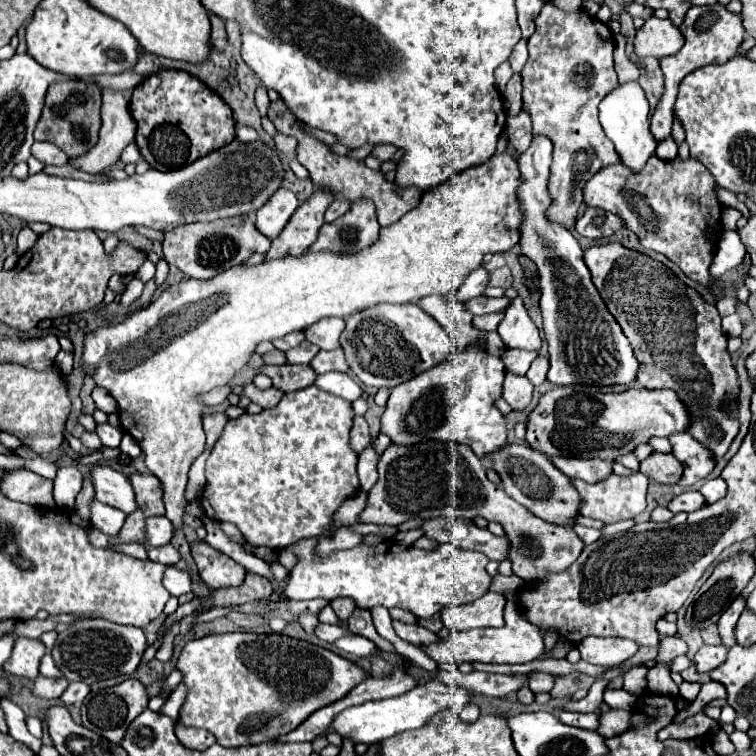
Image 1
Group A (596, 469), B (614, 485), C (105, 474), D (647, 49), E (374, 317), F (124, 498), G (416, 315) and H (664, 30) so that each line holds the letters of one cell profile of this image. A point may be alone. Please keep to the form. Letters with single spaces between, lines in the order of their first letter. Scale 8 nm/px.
A
B
C F
D H
E G

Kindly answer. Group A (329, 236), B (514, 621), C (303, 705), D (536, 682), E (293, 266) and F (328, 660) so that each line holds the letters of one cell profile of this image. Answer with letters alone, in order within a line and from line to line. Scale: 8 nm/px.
A
B
C F
D
E

